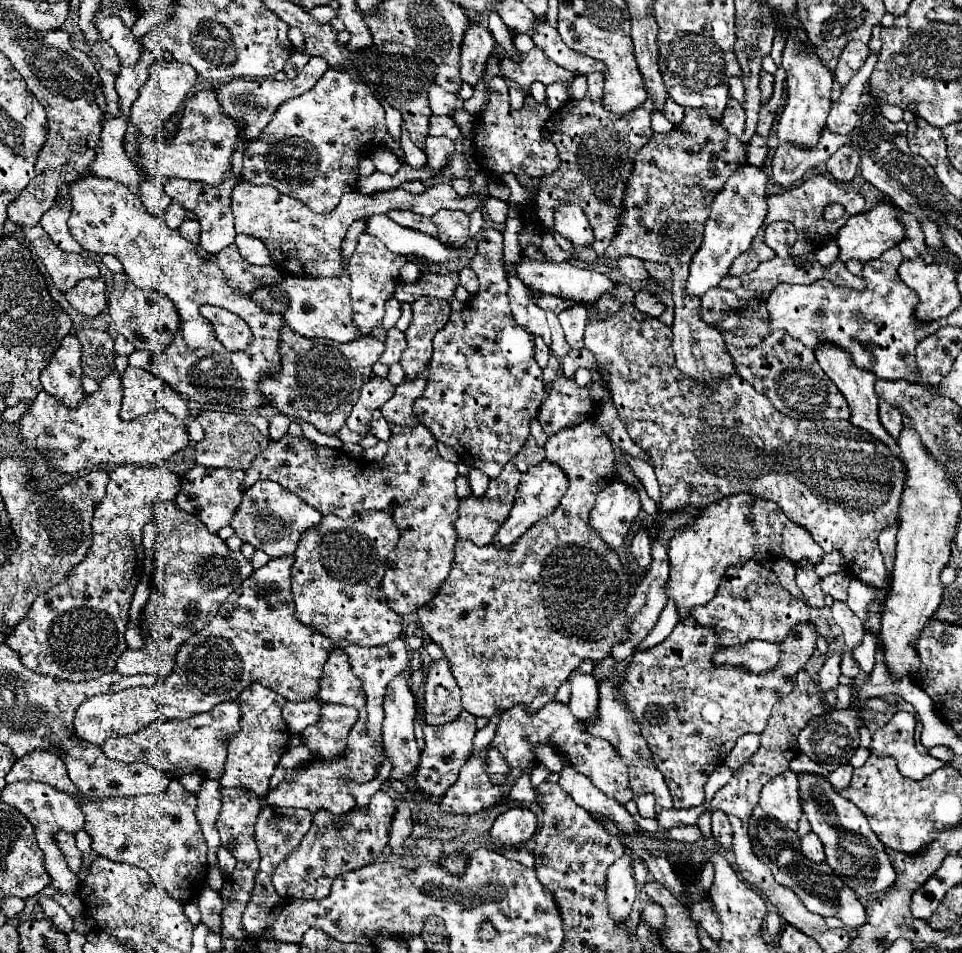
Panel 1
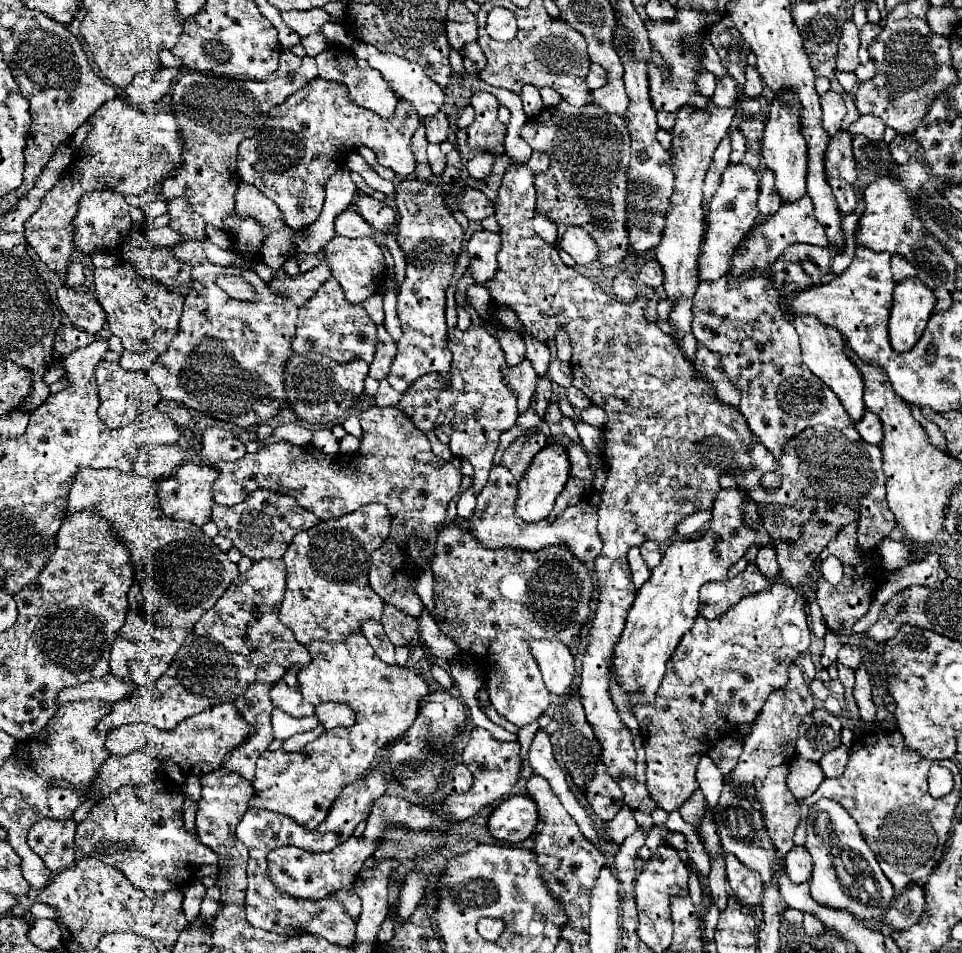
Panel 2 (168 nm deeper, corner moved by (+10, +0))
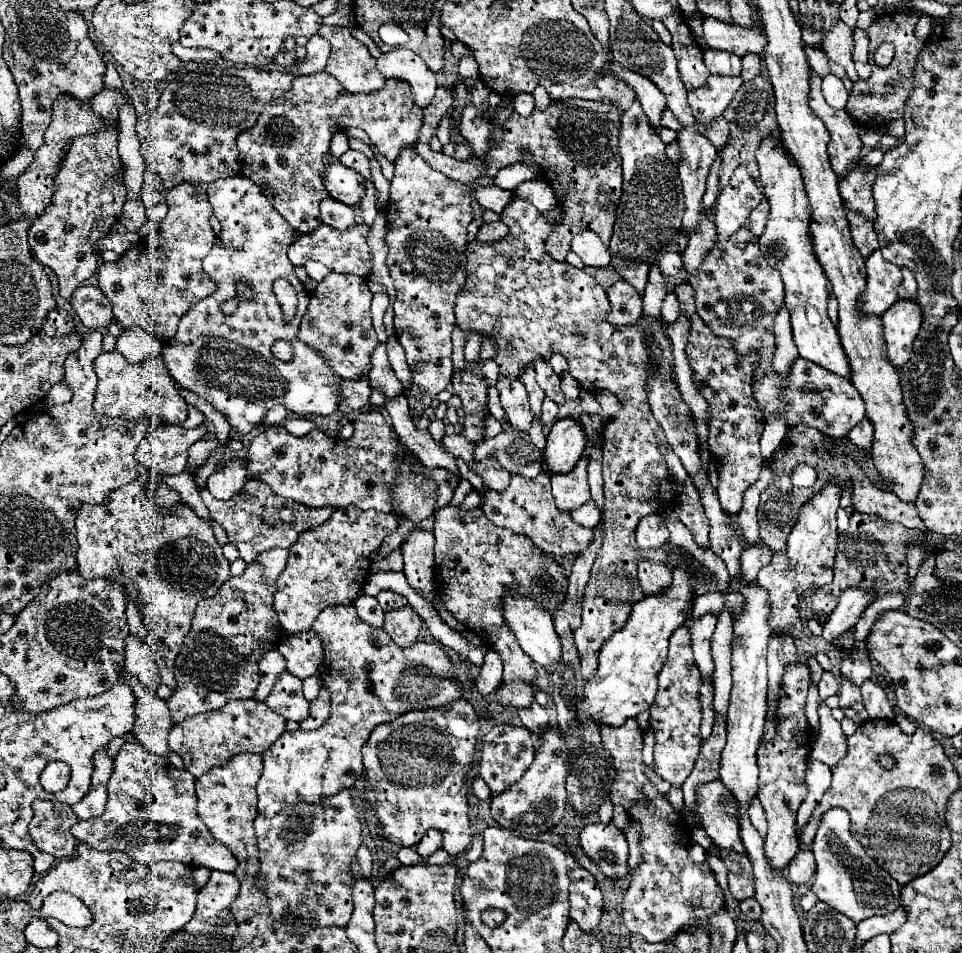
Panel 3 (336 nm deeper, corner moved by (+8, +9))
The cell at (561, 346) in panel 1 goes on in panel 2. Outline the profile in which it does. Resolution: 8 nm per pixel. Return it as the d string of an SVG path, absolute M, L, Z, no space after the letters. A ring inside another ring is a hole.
M555 340L549 342L549 350L551 350L551 364L549 364L549 378L561 386L561 388L569 388L571 386L571 380L573 380L573 374L571 374L571 366L567 362L561 362L557 358L557 344Z

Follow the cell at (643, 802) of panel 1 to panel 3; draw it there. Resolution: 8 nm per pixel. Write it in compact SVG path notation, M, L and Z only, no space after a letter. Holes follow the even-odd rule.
M613 823L587 825L579 835L579 847L605 877L617 881L629 873L627 839Z

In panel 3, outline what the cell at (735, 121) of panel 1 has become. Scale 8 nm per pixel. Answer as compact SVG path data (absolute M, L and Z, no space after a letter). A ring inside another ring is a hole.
M705 49L705 65L713 75L739 75L741 73L741 57L727 51Z

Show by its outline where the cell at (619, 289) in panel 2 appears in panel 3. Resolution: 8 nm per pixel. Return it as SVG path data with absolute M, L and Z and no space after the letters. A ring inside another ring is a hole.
M621 279L607 291L611 313L607 315L607 321L613 327L627 327L637 323L641 317L641 297L635 295L635 289L629 283L623 283Z

